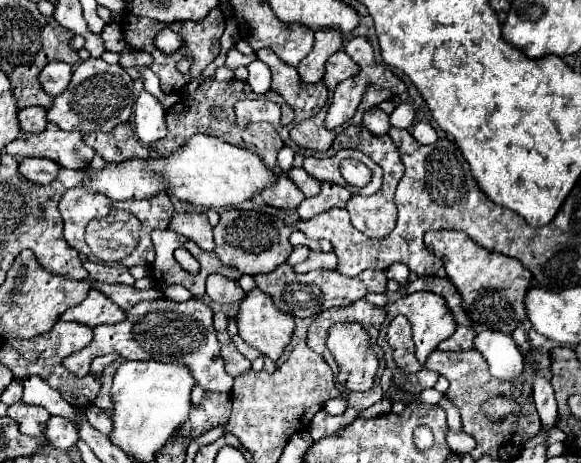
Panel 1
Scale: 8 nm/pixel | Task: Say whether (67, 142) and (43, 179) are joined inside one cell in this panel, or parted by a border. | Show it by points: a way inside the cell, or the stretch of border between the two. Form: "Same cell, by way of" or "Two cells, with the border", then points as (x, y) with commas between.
Two cells, with the border (18, 161), (27, 158), (46, 158), (55, 161), (61, 168)

